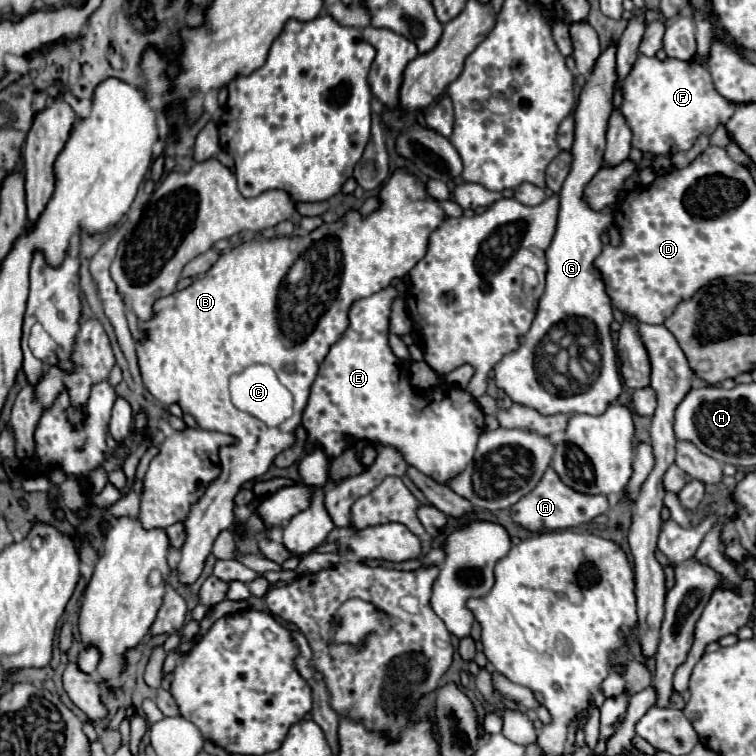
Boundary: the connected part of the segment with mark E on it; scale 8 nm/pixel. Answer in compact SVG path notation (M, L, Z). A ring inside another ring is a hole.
M389 286L377 296L351 304L349 326L319 366L303 410L301 424L307 430L305 452L323 446L327 458L337 458L347 448L347 436L369 440L375 446L399 450L409 466L445 484L473 458L477 438L485 428L483 412L475 398L459 386L441 384L431 390L417 390L411 384L407 366L391 352L387 340L391 306L399 296L397 288Z

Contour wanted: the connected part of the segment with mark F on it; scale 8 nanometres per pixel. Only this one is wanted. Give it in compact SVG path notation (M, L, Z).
M639 54L621 90L621 114L633 132L633 146L651 154L689 150L699 134L711 134L719 124L725 124L735 110L731 102L715 92L707 68L697 62L659 60Z

